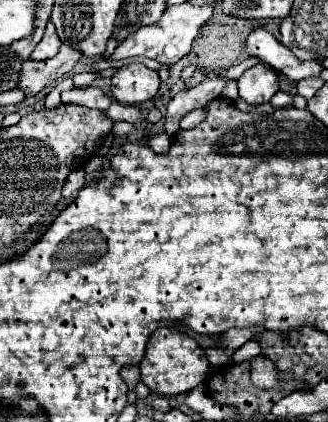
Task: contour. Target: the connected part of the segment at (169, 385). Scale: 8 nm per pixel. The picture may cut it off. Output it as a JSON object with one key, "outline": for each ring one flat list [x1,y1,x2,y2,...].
{"outline":[[157,328,147,342,147,350,139,368,141,368,143,384,149,386,153,394,177,396,197,388,211,366,203,348,191,336,179,332,177,328]]}

